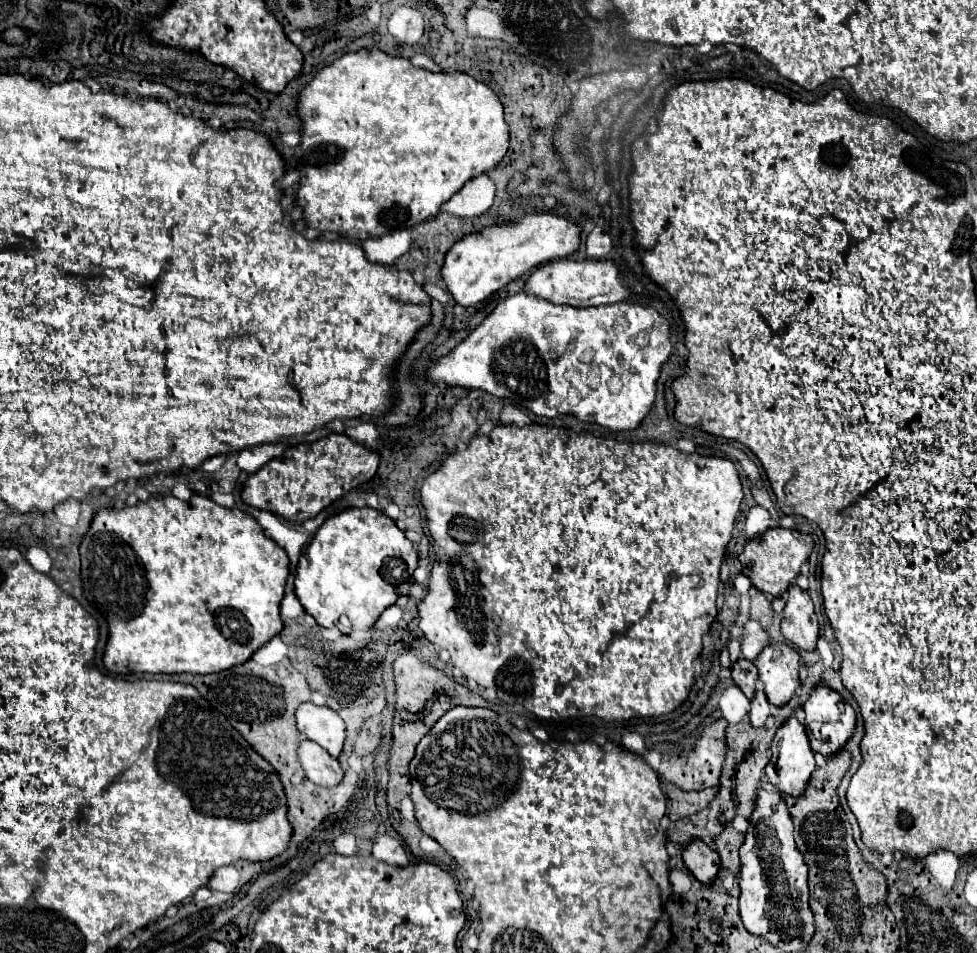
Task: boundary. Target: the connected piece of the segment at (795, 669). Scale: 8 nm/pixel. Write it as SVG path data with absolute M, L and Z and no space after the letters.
M769 644L755 660L759 678L765 684L765 694L771 704L783 706L799 686L799 654L785 644Z

